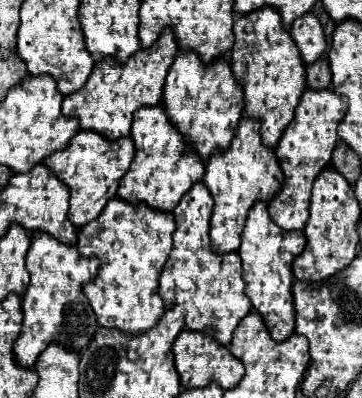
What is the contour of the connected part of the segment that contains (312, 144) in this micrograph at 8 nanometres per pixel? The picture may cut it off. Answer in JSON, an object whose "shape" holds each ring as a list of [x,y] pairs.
{"shape":[[[306,89],[300,97],[296,107],[296,115],[282,133],[282,139],[276,147],[276,155],[280,159],[280,167],[284,171],[284,187],[278,195],[268,203],[270,217],[276,225],[284,227],[286,231],[304,229],[308,219],[308,205],[310,205],[310,191],[316,175],[330,163],[332,149],[336,145],[336,127],[346,115],[346,97],[334,93],[332,89],[326,91],[310,91]]]}

